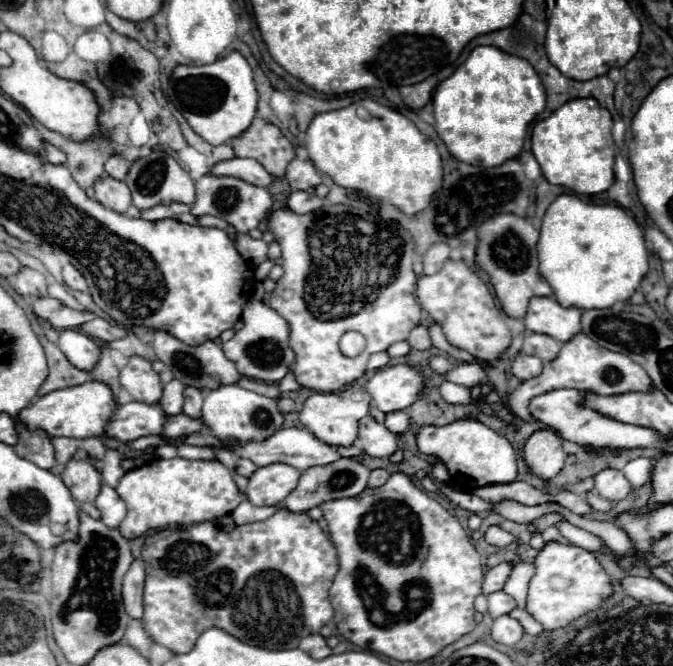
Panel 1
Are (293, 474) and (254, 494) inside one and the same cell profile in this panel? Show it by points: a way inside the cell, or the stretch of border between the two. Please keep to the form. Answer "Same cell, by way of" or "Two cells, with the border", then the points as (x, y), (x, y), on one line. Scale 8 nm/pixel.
Same cell, by way of (281, 490)

